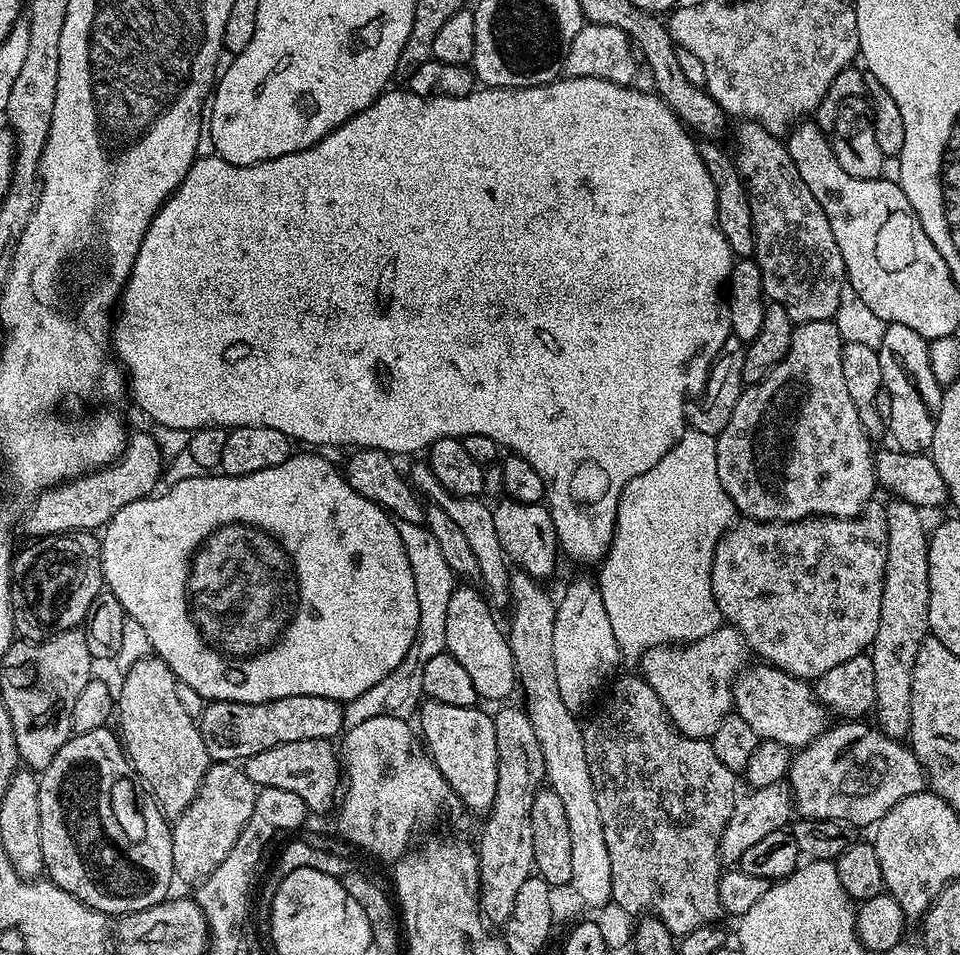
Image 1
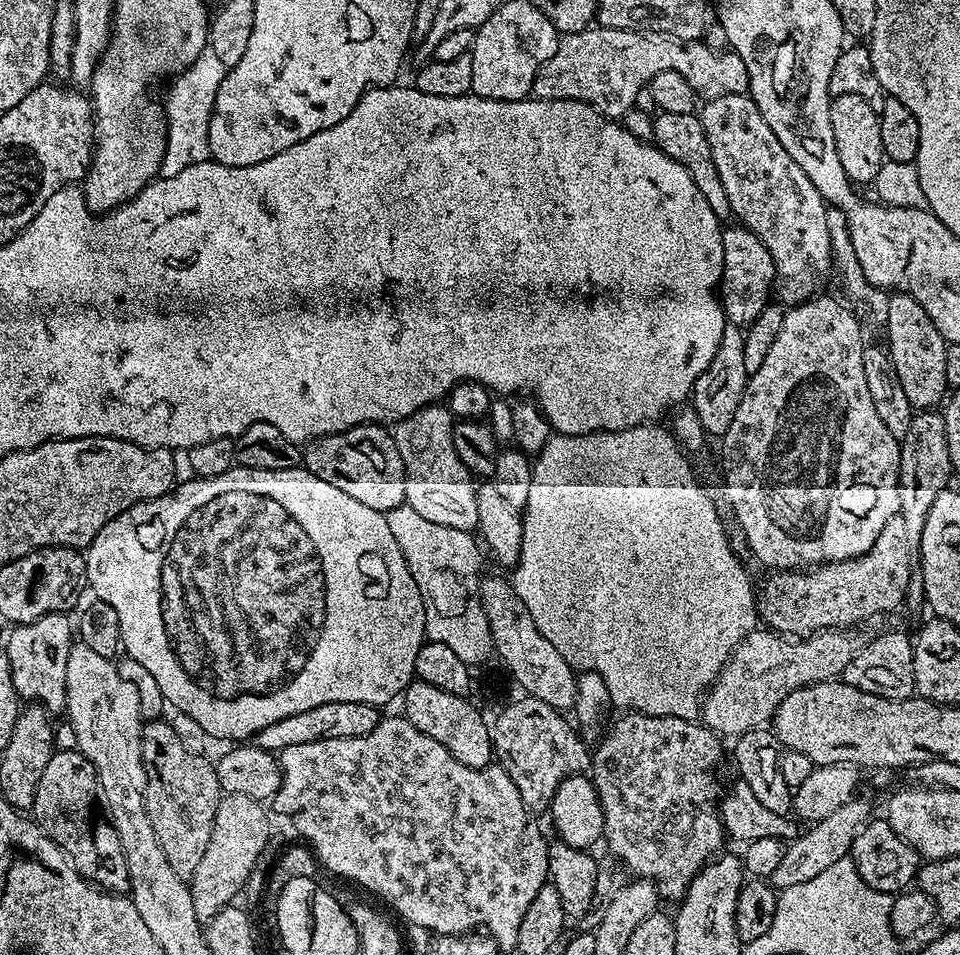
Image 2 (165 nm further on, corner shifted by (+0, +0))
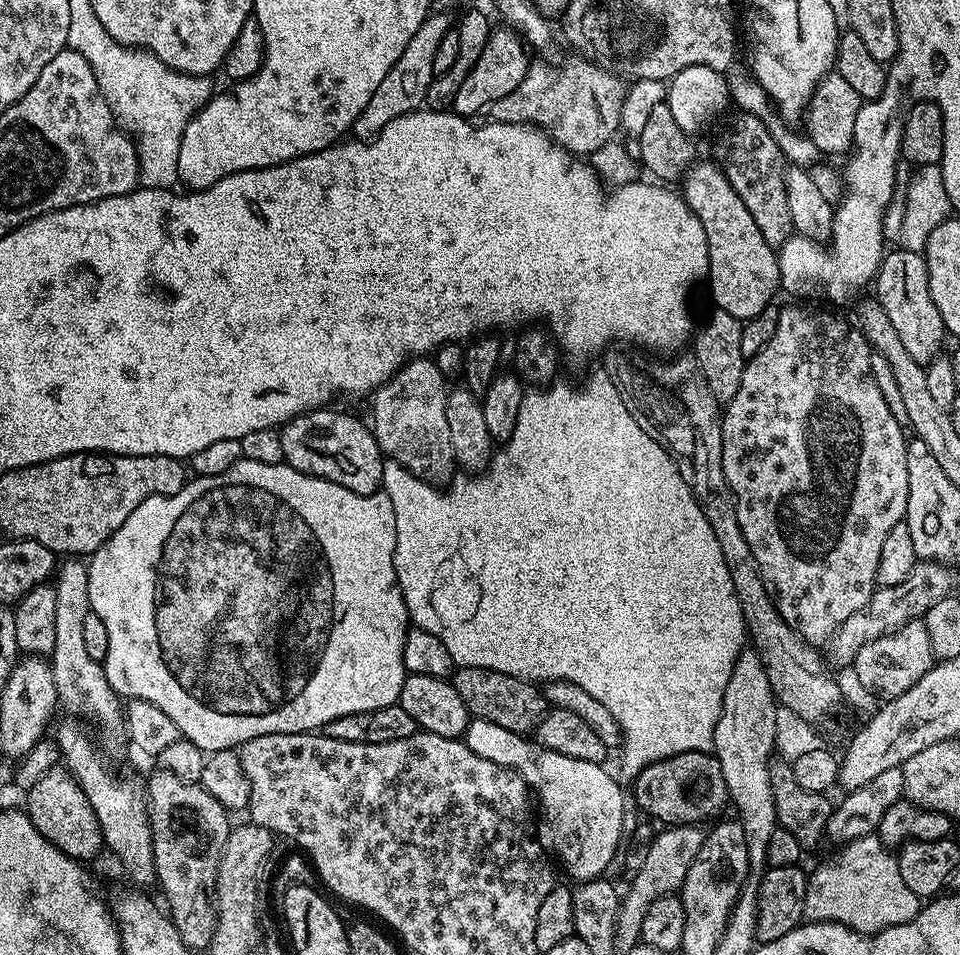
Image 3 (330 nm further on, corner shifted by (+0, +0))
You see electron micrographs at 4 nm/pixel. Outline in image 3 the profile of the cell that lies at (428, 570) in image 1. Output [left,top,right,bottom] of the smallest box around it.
[381,370,746,778]

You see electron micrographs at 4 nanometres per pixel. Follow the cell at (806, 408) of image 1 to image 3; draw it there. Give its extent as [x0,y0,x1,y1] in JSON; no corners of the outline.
[720,307,908,646]

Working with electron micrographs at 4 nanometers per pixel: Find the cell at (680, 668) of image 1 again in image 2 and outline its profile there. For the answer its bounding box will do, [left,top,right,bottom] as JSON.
[702,628,862,738]

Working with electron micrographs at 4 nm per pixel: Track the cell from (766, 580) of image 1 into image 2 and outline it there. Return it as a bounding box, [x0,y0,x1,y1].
[758,515,914,638]

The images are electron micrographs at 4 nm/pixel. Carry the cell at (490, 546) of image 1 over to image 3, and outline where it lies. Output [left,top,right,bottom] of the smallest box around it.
[370,358,454,482]

